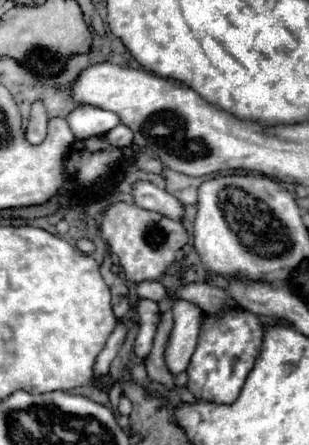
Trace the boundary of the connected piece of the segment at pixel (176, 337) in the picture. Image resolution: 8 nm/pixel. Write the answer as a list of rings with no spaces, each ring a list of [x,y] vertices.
[[[176,301],[174,307],[174,329],[166,347],[166,365],[172,375],[182,373],[196,349],[196,339],[202,329],[204,311],[188,301]]]

